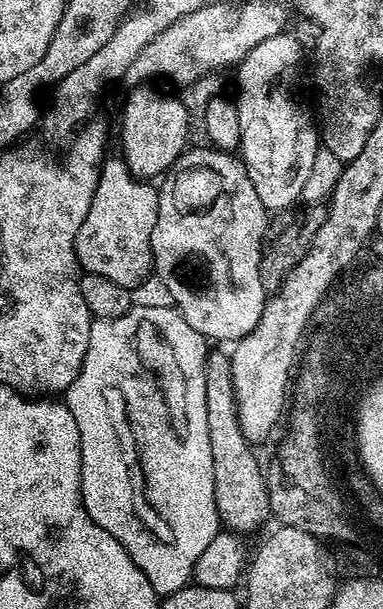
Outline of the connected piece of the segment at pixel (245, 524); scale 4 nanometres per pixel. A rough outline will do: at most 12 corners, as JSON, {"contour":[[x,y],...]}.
{"contour":[[225,351],[206,357],[204,406],[221,527],[269,519],[240,430]]}

